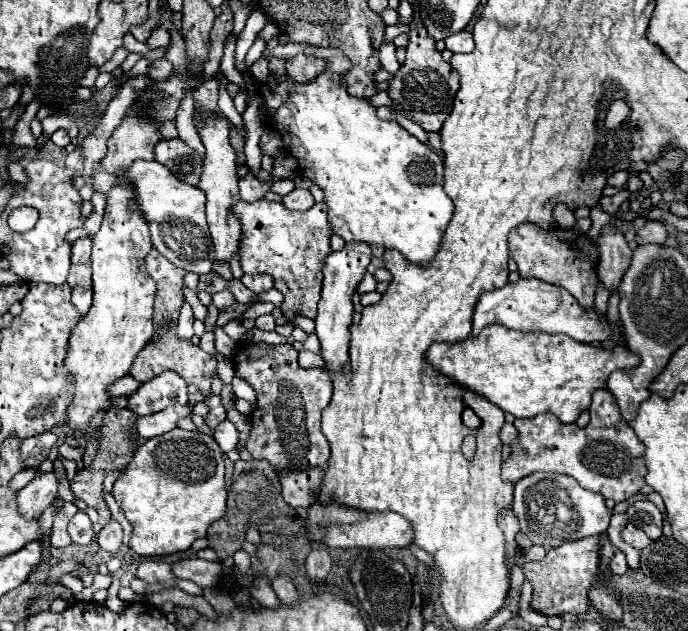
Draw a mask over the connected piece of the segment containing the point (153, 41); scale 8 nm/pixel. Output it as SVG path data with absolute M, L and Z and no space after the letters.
M158 28L154 30L150 36L150 38L147 40L147 44L152 49L157 49L160 47L165 47L170 42L170 33L167 30L164 30L162 28Z

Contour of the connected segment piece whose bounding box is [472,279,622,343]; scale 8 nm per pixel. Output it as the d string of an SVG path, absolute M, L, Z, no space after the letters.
M518 279L518 283L506 283L500 289L482 293L474 309L472 335L478 335L480 329L492 323L502 323L518 331L564 333L582 343L604 343L608 339L622 339L620 325L610 323L606 315L598 315L596 309L584 309L568 291L540 279Z

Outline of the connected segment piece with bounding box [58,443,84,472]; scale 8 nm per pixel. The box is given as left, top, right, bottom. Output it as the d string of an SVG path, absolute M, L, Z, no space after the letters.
M65 443L58 447L58 453L60 453L60 456L63 455L62 453L64 453L66 459L75 461L77 464L77 472L80 472L84 468L82 461L82 457L84 454L83 448L74 448Z

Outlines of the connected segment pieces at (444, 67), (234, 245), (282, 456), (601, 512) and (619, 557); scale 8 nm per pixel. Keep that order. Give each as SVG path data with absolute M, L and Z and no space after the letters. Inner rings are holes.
M418 5L414 7L414 21L410 23L408 31L408 45L406 45L406 61L398 69L396 77L390 81L390 99L394 103L394 109L418 123L424 131L440 131L442 123L452 111L452 101L460 85L460 75L452 69L450 63L446 63L436 49L436 41L428 35L424 29L420 15L418 15Z
M218 113L218 117L208 119L204 125L198 127L198 135L206 149L204 171L198 187L206 191L208 197L206 219L208 219L212 241L216 245L216 259L224 259L224 261L230 261L230 257L238 251L238 241L242 235L242 225L240 221L236 221L236 213L232 213L232 205L240 201L240 195L238 195L238 175L236 175L236 153L228 143L228 133L230 133L230 123L222 117L222 113Z
M240 341L234 355L236 377L244 379L256 391L256 409L250 415L250 437L246 449L254 459L266 459L276 471L326 467L330 445L320 431L320 413L330 403L332 379L324 369L302 369L296 349L286 345L268 345Z
M532 473L532 477L520 479L514 487L512 507L520 519L520 531L532 543L548 547L548 549L560 547L566 541L576 541L576 539L606 533L610 525L610 517L612 517L600 493L582 489L576 483L576 479L568 475L556 475L556 473ZM566 517L570 517L572 523L566 523Z
M620 549L614 553L612 561L610 561L610 571L616 573L616 575L624 575L628 571L628 565L626 565L626 559L624 559L624 553L620 553Z

